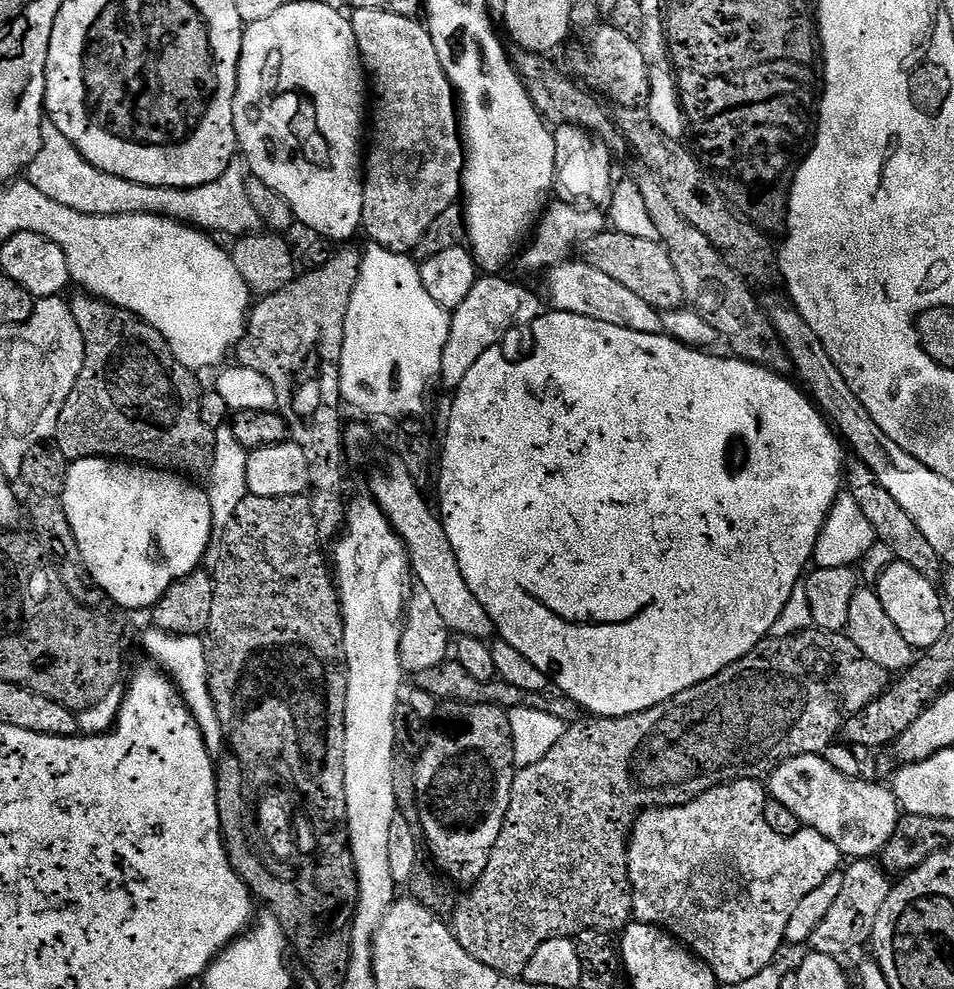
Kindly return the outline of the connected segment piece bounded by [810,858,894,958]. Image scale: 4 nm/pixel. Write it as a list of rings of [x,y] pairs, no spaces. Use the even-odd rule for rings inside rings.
[[[860,858],[849,864],[852,865],[843,869],[842,890],[838,893],[834,906],[830,906],[826,918],[822,918],[818,930],[814,930],[812,935],[810,948],[818,954],[844,958],[847,952],[852,952],[863,944],[865,947],[874,934],[874,922],[878,913],[882,911],[882,906],[886,906],[886,898],[894,887],[893,881],[888,881],[891,880],[889,873],[871,859]]]

